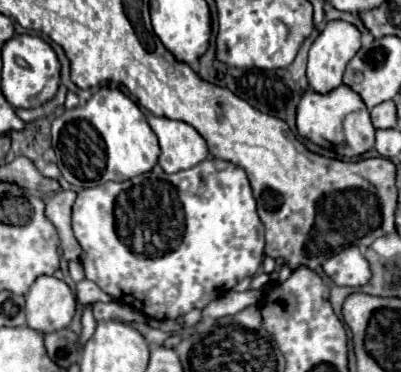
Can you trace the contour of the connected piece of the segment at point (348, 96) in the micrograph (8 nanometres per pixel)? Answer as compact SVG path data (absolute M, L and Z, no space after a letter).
M340 86L324 96L308 90L304 92L300 104L298 104L298 118L296 118L296 126L298 126L298 134L302 138L308 138L314 144L322 144L328 142L334 148L344 150L346 156L354 158L354 156L362 156L364 152L374 148L374 126L370 122L370 114L366 104L360 100L360 96L356 96L356 92L352 92L348 86Z

